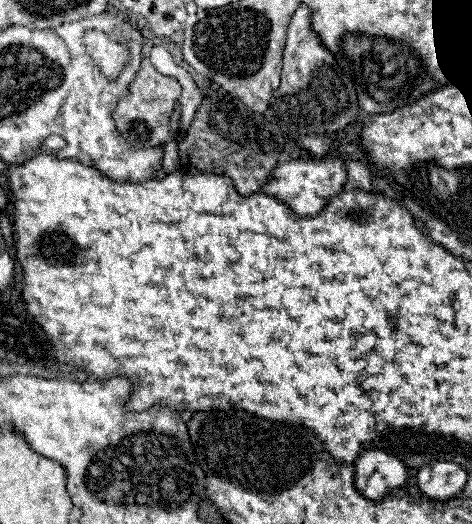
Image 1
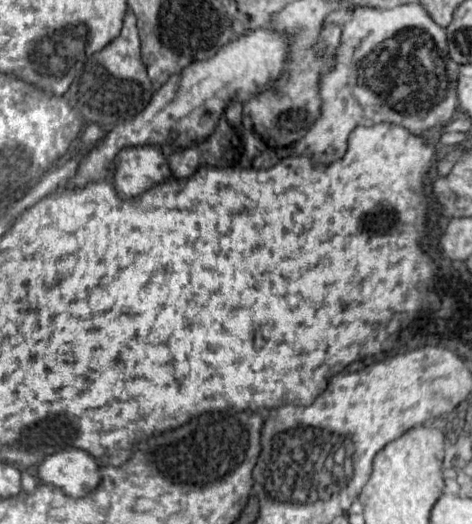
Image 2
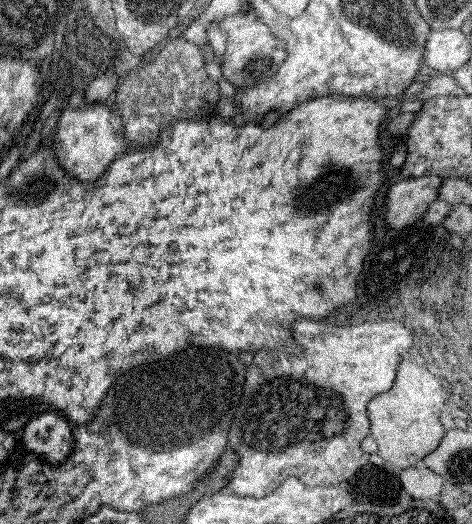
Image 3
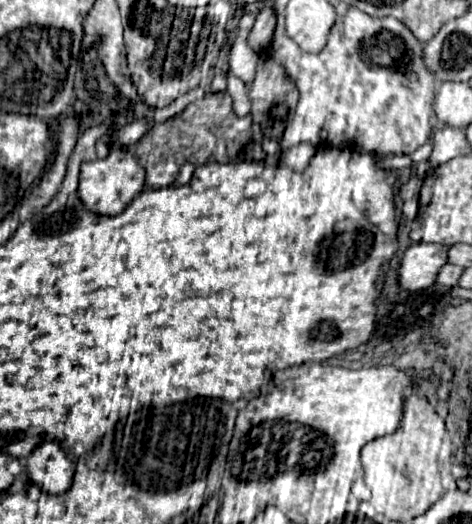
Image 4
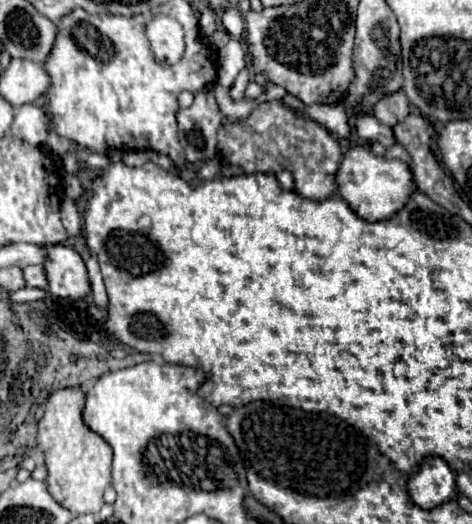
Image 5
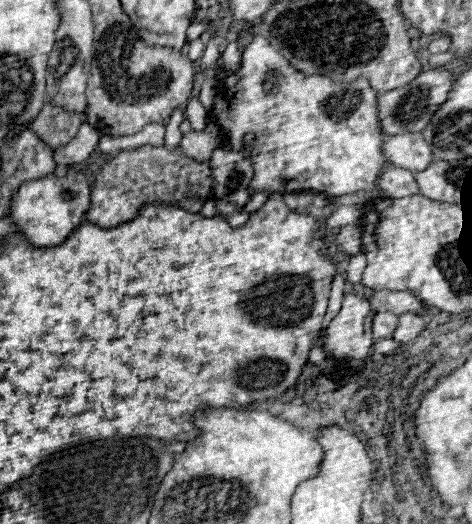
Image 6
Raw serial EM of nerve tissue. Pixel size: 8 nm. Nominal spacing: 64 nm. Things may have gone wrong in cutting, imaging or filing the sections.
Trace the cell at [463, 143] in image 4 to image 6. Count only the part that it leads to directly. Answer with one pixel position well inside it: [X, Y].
[396, 183]

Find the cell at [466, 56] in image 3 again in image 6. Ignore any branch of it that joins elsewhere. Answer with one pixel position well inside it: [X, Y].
[407, 151]

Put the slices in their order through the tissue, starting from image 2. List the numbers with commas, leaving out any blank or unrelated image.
2, 1, 3, 4, 5, 6

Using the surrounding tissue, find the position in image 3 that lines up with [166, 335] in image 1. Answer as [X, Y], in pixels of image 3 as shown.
[250, 278]

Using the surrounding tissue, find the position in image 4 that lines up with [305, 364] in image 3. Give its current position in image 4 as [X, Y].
[299, 404]

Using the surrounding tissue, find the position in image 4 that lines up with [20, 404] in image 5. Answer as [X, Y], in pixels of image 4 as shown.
[460, 404]

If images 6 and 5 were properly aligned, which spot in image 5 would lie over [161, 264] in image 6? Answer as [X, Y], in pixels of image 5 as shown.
[262, 235]

